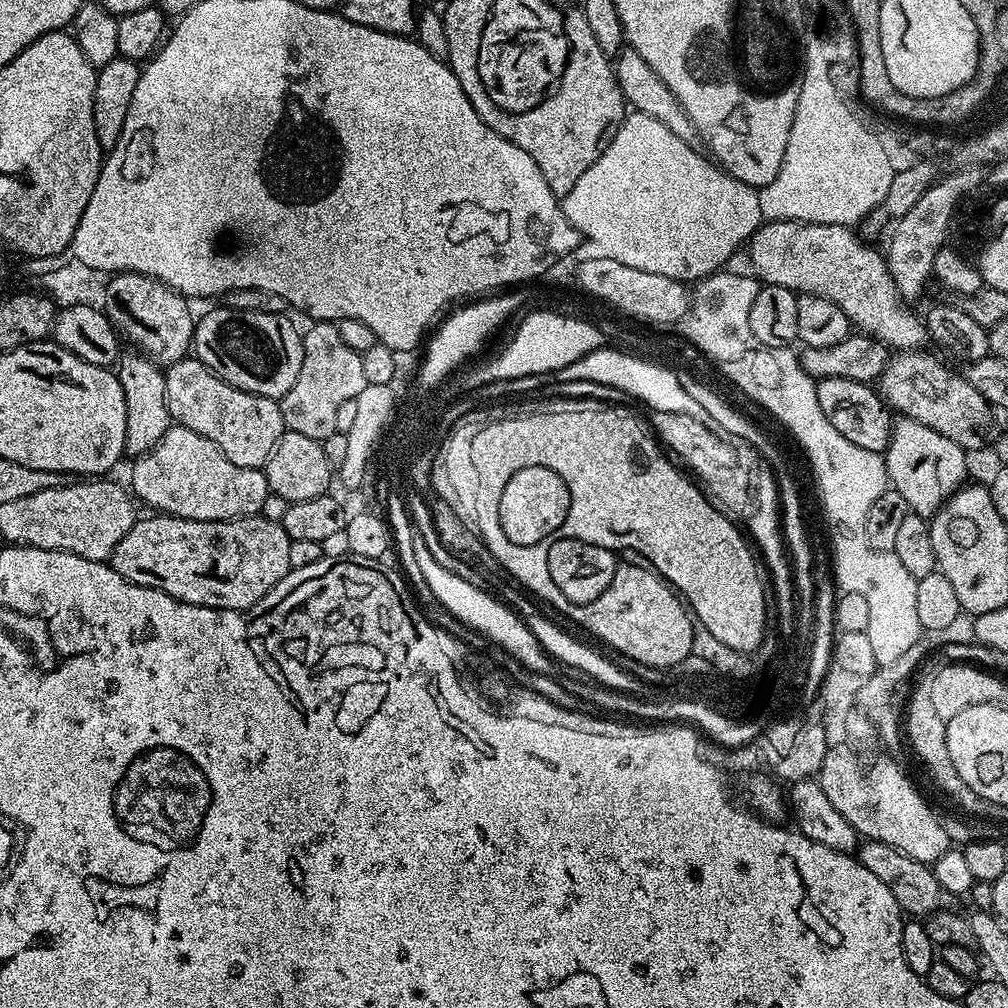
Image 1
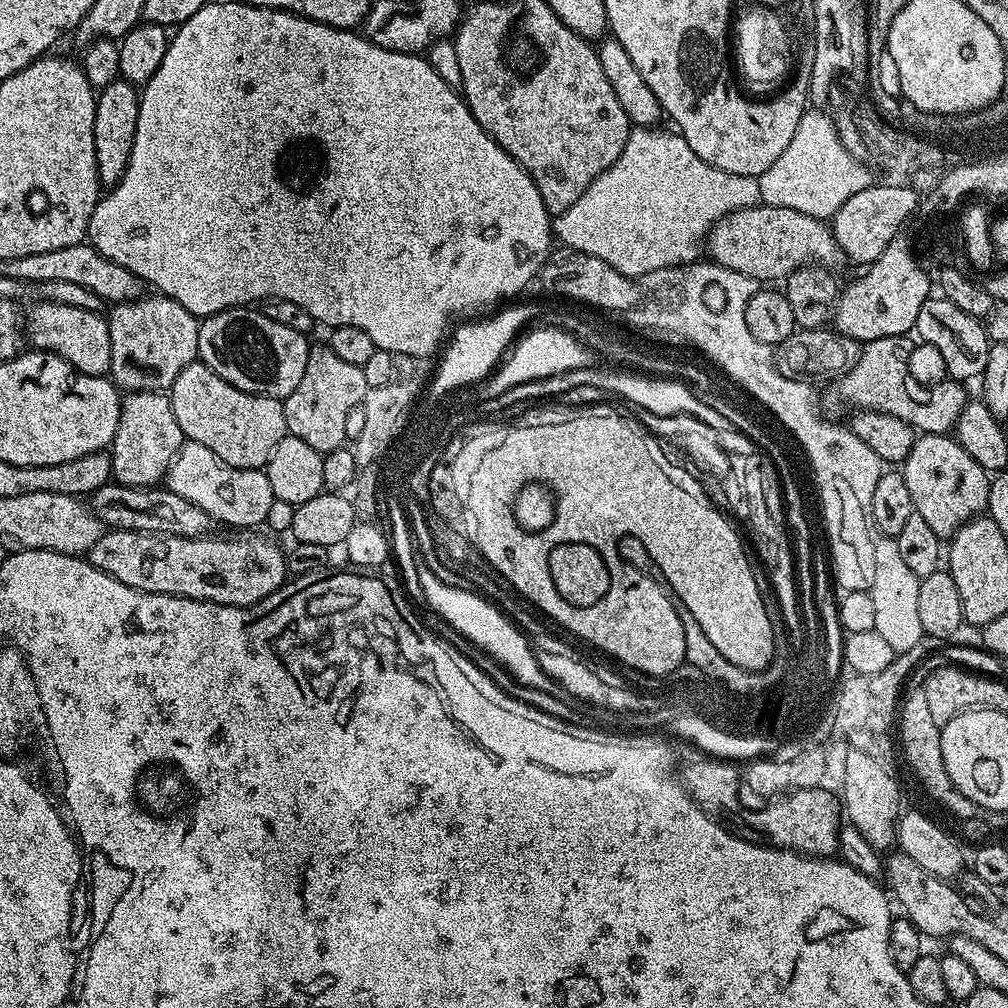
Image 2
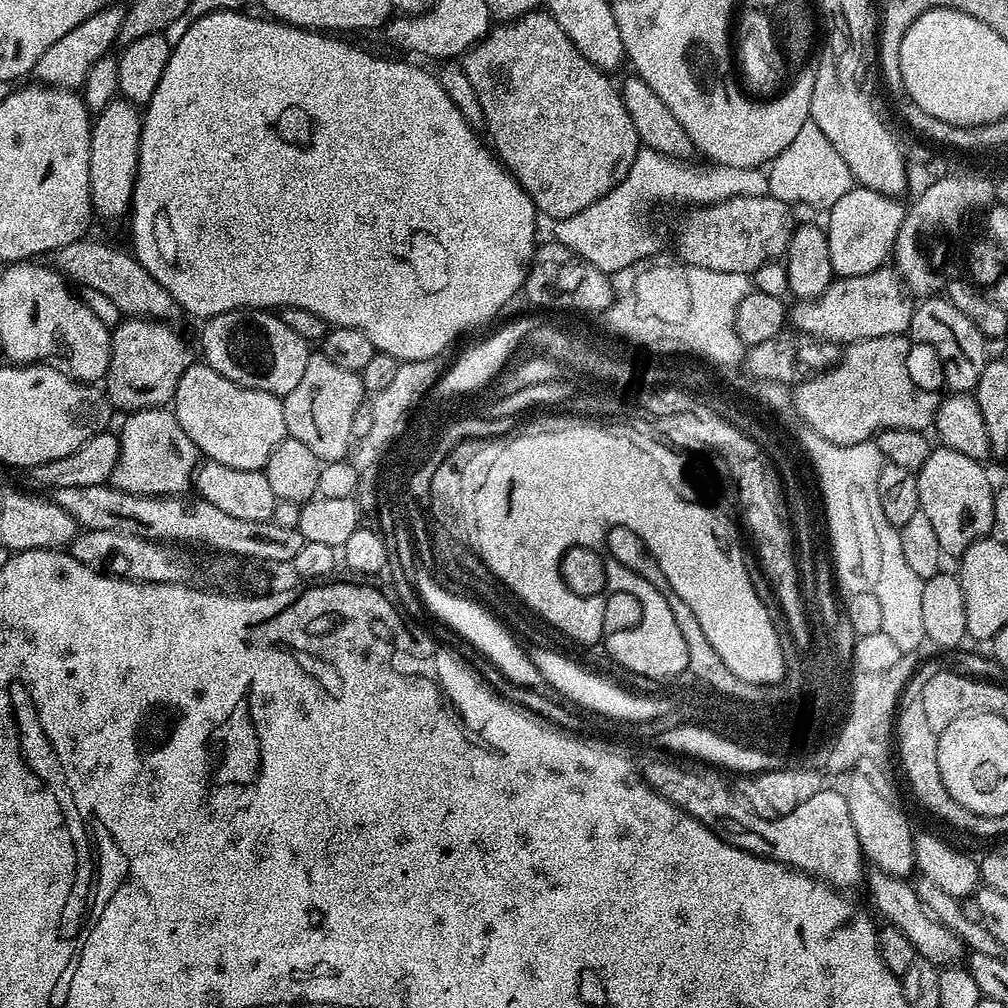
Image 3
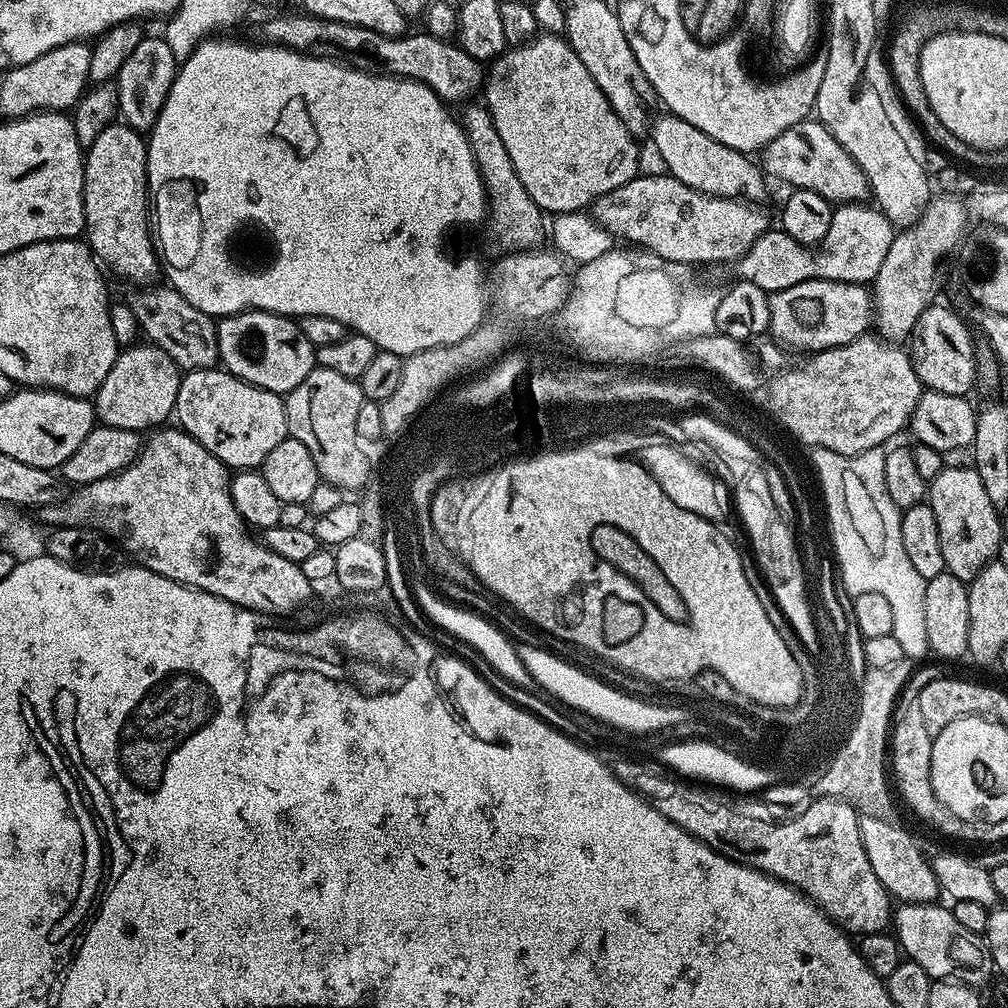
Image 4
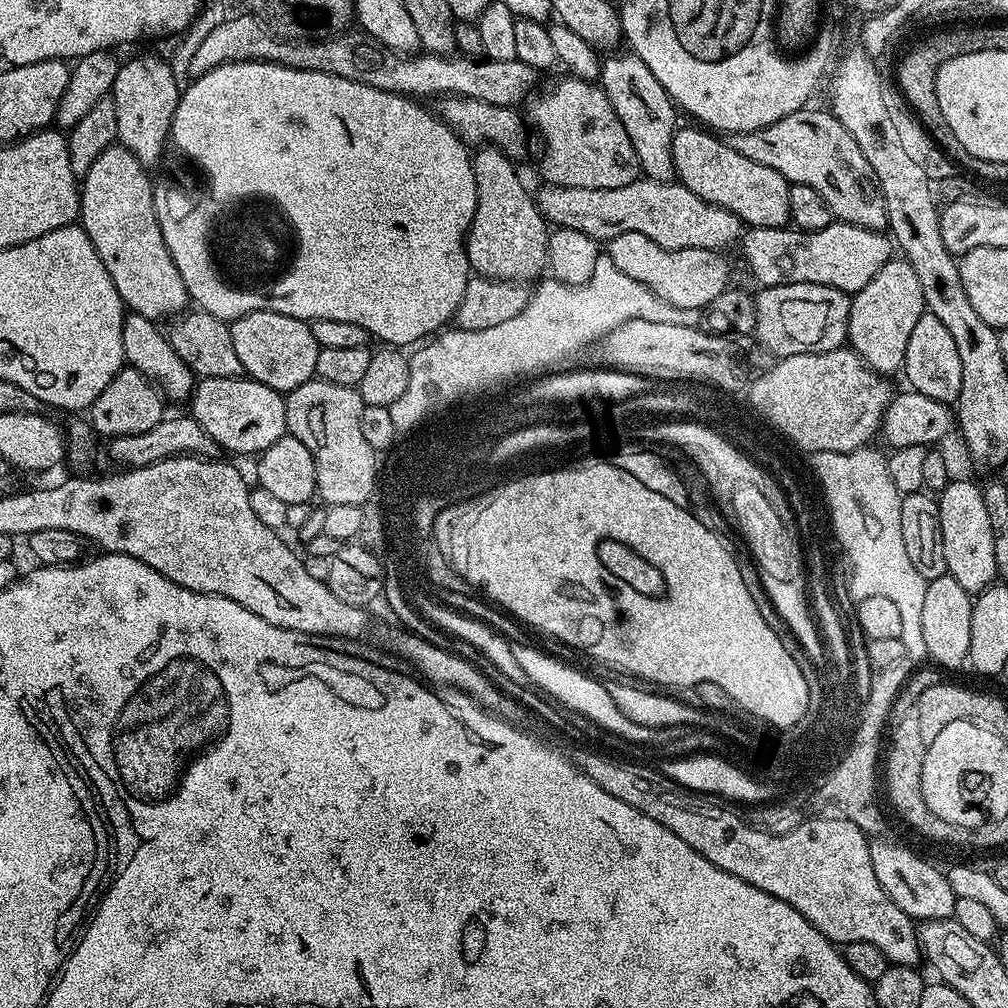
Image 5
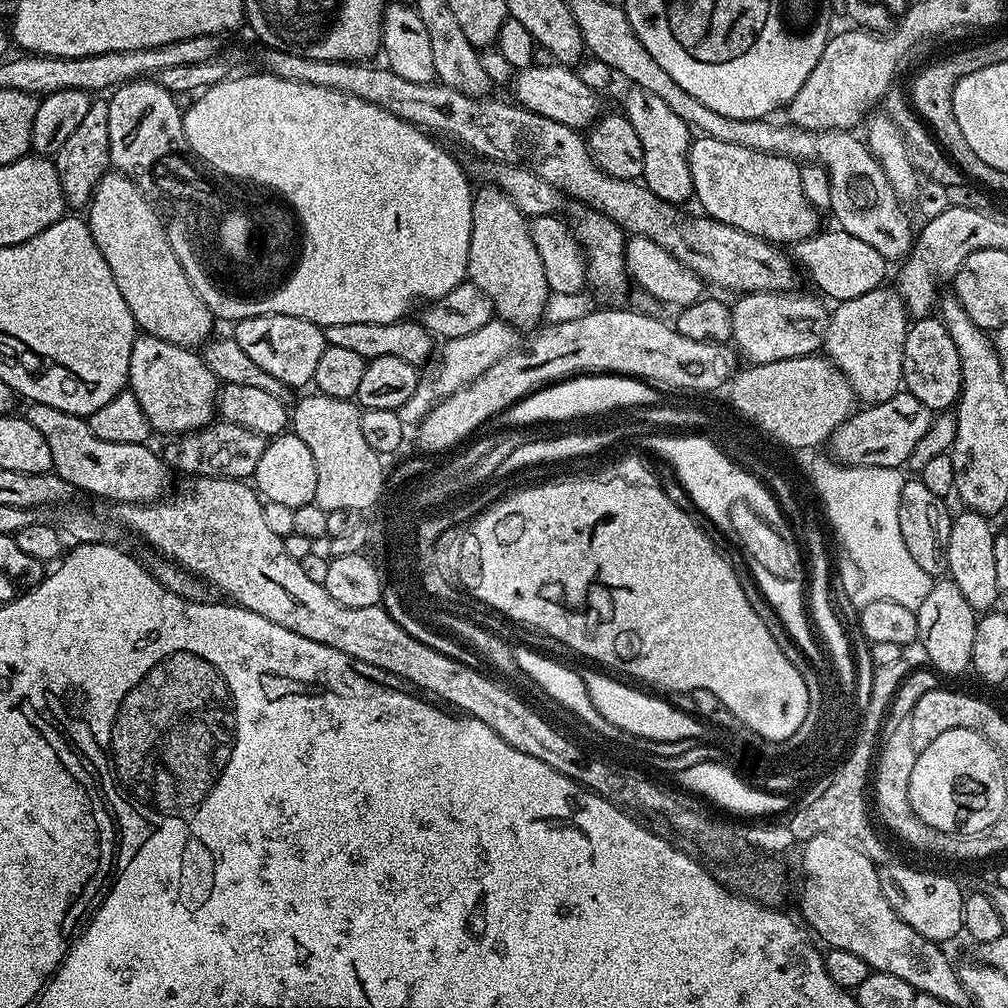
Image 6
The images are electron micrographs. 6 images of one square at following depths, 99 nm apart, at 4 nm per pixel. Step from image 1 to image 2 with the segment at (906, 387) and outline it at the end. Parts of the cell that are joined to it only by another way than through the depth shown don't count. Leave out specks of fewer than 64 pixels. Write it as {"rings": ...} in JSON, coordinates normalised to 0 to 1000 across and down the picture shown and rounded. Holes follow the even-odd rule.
{"rings":[[[899,332],[860,338],[853,346],[851,359],[847,359],[845,366],[828,378],[829,393],[835,400],[842,401],[845,407],[858,405],[887,411],[887,415],[895,415],[895,419],[913,431],[943,430],[948,424],[948,416],[962,396],[961,390],[956,390],[957,382],[953,378],[943,375],[936,375],[922,385],[912,381],[901,366],[905,337],[904,332]]]}

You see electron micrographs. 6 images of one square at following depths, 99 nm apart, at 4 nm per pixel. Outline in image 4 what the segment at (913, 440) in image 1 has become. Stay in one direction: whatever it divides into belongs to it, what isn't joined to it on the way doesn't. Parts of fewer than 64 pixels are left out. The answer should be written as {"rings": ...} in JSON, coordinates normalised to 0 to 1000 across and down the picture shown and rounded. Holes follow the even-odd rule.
{"rings":[[[938,462],[920,481],[919,498],[927,506],[927,514],[931,514],[931,535],[935,538],[935,558],[938,566],[946,569],[946,573],[962,577],[977,562],[989,555],[988,547],[994,539],[992,508],[986,502],[986,498],[982,498],[978,485],[974,483],[974,474],[970,474],[968,465],[963,462]]]}

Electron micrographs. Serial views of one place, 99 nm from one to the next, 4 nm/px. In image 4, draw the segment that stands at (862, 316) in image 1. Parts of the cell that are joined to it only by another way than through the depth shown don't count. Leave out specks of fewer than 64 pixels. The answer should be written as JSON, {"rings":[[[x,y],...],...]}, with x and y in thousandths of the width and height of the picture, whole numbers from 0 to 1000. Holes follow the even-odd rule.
{"rings":[[[633,173],[625,181],[621,181],[621,185],[613,185],[613,188],[605,188],[605,192],[597,192],[597,196],[593,196],[591,201],[586,203],[585,213],[591,221],[596,222],[601,229],[607,231],[608,235],[615,236],[620,234],[627,242],[632,242],[632,247],[638,248],[640,251],[652,254],[656,260],[664,262],[677,262],[680,264],[690,264],[687,262],[722,262],[732,259],[738,255],[740,248],[744,248],[744,244],[748,244],[748,240],[752,240],[752,236],[757,230],[763,229],[764,222],[758,215],[757,205],[751,204],[749,201],[740,198],[725,198],[724,196],[716,196],[715,194],[705,194],[699,190],[688,188],[685,185],[681,185],[677,181],[673,181],[673,177],[662,173],[656,175],[639,175],[640,173]]]}

